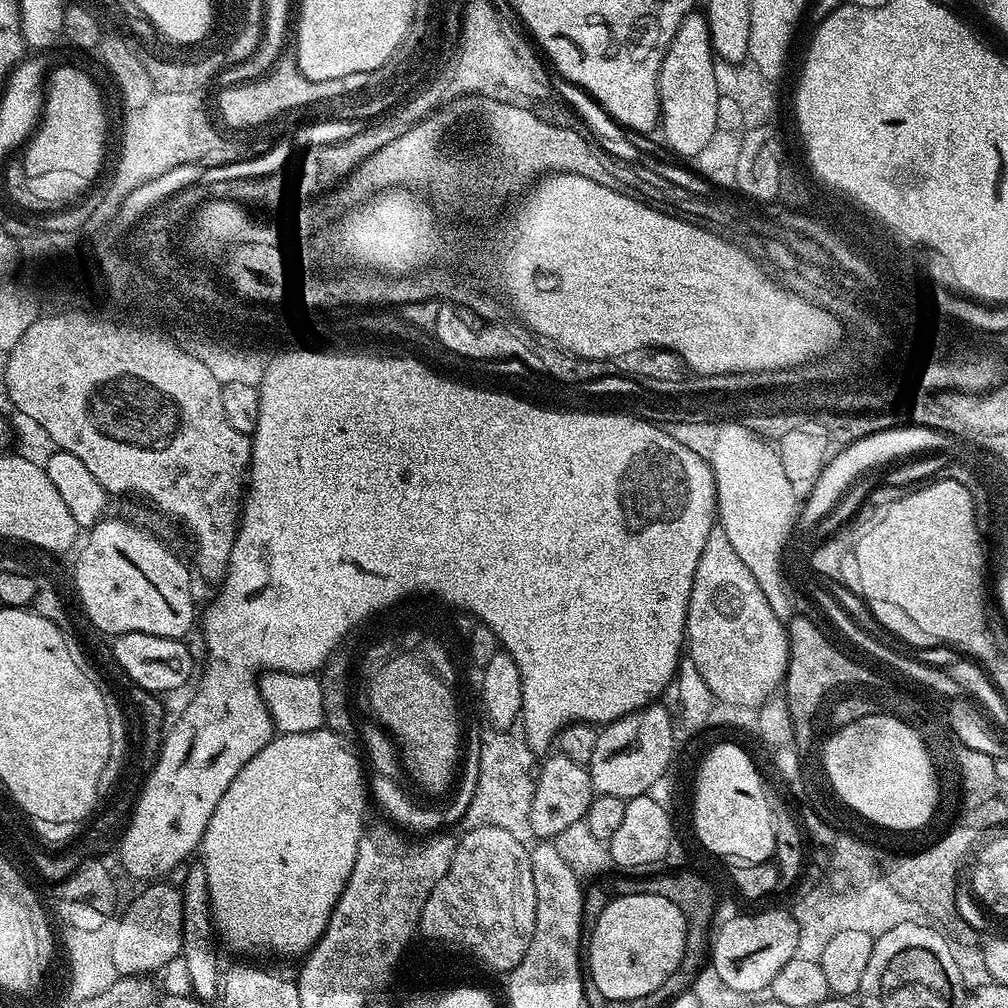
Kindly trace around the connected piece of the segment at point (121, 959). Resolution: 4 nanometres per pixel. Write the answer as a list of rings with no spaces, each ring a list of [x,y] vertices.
[[[152,882],[144,888],[129,904],[116,924],[116,933],[111,933],[109,954],[120,976],[148,976],[159,968],[164,968],[172,959],[181,955],[182,946],[182,891],[168,882]]]

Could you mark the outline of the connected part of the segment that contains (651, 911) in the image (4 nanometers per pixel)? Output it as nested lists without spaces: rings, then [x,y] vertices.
[[[632,892],[629,896],[613,898],[595,924],[591,925],[590,932],[592,937],[586,940],[586,968],[592,971],[590,983],[598,986],[608,1000],[629,1000],[654,994],[654,990],[661,988],[675,974],[688,947],[688,921],[682,910],[678,910],[670,898],[662,898],[658,894]]]

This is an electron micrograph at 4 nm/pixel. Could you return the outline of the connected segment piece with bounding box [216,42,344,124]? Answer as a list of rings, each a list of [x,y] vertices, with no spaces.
[[[288,42],[285,43],[275,66],[266,77],[249,81],[246,84],[223,88],[217,93],[216,98],[220,102],[220,110],[224,110],[226,118],[232,124],[252,124],[252,122],[258,122],[258,120],[274,114],[276,108],[300,104],[300,102],[314,100],[314,98],[324,98],[324,90],[334,90],[342,82],[344,82],[343,78],[327,79],[326,82],[314,82],[312,79],[306,78],[297,64],[296,45]]]

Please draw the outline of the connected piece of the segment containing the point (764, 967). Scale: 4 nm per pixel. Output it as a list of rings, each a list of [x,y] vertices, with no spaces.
[[[787,911],[736,916],[718,928],[710,940],[710,968],[726,986],[739,994],[768,990],[798,946],[798,926]]]

